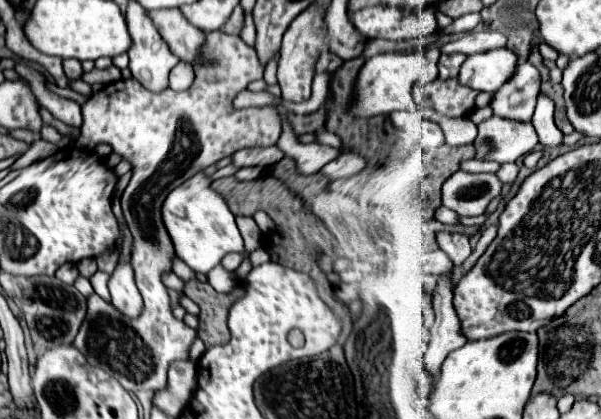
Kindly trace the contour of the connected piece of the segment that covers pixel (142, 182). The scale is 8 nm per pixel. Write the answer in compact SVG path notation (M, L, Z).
M217 30L217 32L207 32L205 54L209 54L209 58L213 58L213 66L197 66L195 82L185 92L175 92L171 88L167 88L159 94L153 94L153 92L145 90L135 78L129 78L129 80L119 80L119 82L103 86L99 92L95 92L83 104L83 126L81 126L79 138L75 140L77 146L81 146L85 150L93 150L97 144L107 142L113 146L113 152L117 152L121 158L125 158L133 164L133 178L121 196L121 206L123 206L127 224L133 232L133 240L135 240L131 266L135 272L135 284L145 300L145 310L135 320L125 318L117 308L113 308L101 296L93 294L93 296L89 296L87 318L85 318L73 346L77 346L77 350L81 350L81 354L85 354L89 364L93 364L101 370L107 370L109 376L117 378L127 392L165 390L169 364L175 362L177 358L189 360L189 348L191 348L193 340L197 338L195 330L191 330L189 326L185 326L185 322L177 320L171 314L169 294L167 294L167 288L161 280L161 274L171 270L171 260L175 254L171 238L169 238L169 234L163 226L163 220L161 220L163 200L181 182L189 180L197 172L213 166L221 158L227 158L243 148L273 146L281 134L281 120L279 120L277 108L273 108L273 106L247 108L247 110L233 108L233 98L237 96L237 92L247 88L249 82L263 78L263 66L259 64L257 52L251 46L247 46L239 36L221 34Z

